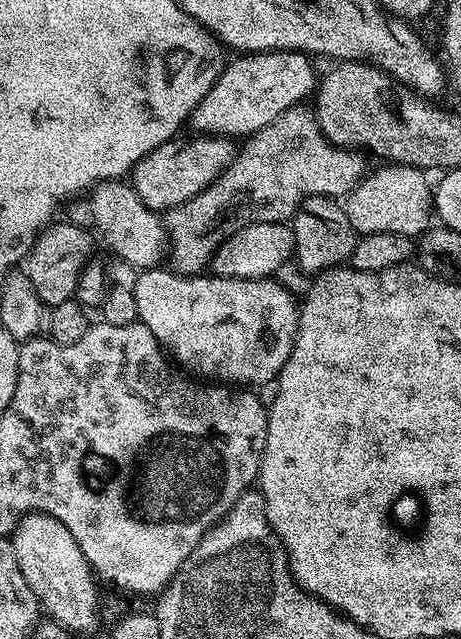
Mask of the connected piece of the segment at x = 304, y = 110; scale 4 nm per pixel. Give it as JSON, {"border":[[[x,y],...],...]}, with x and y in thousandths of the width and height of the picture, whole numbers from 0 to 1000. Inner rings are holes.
{"border":[[[664,166],[616,172],[581,197],[531,214],[527,232],[508,241],[505,254],[425,310],[358,333],[358,368],[364,371],[364,404],[375,424],[388,429],[430,429],[458,412],[464,396],[499,369],[547,349],[607,349],[636,346],[638,333],[666,307],[746,310],[774,291],[798,268],[783,236],[733,230],[694,203],[690,186]]]}

